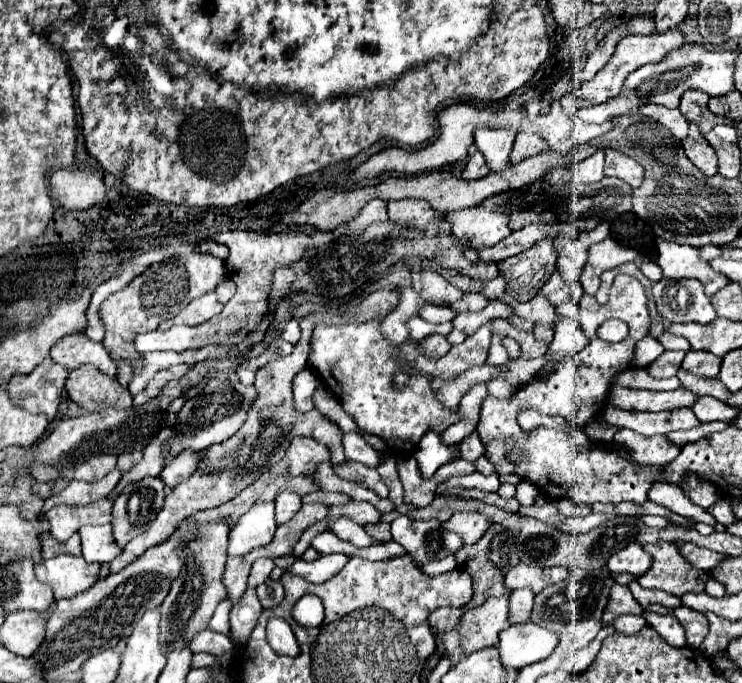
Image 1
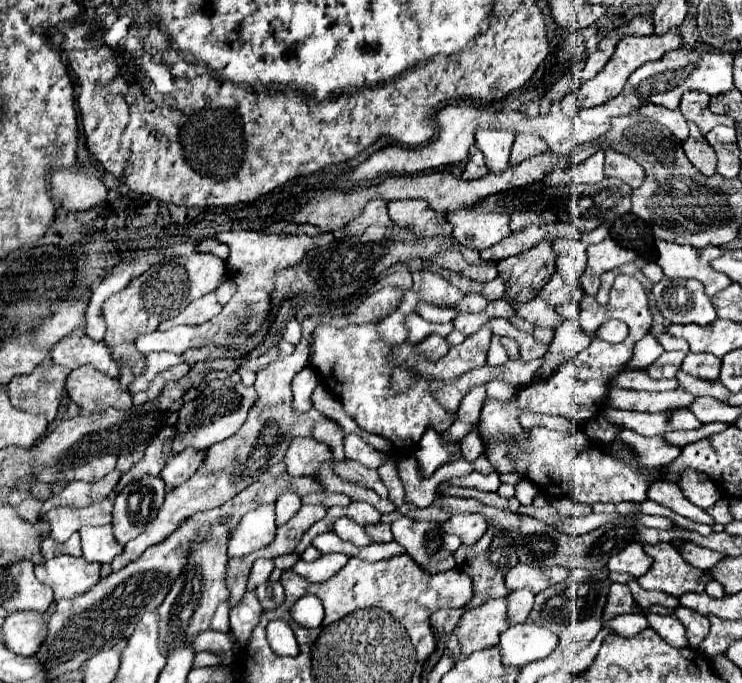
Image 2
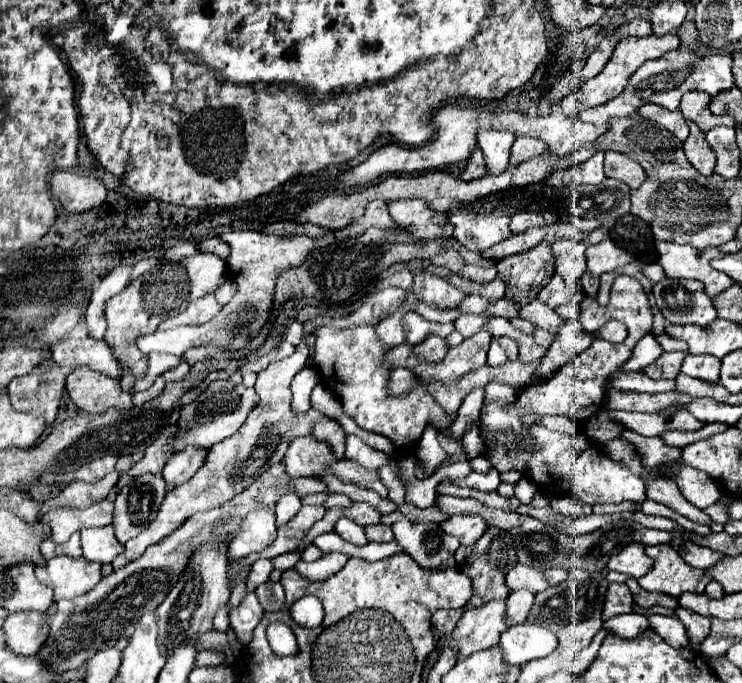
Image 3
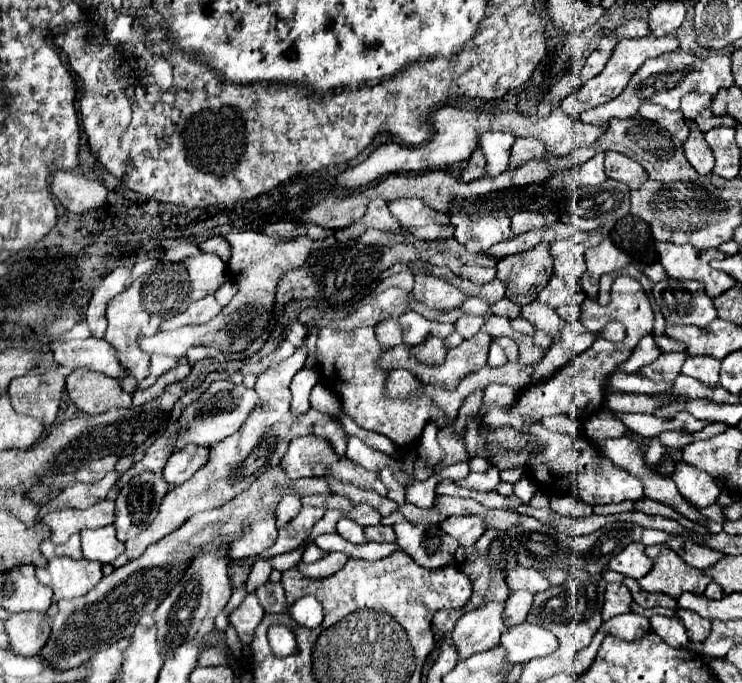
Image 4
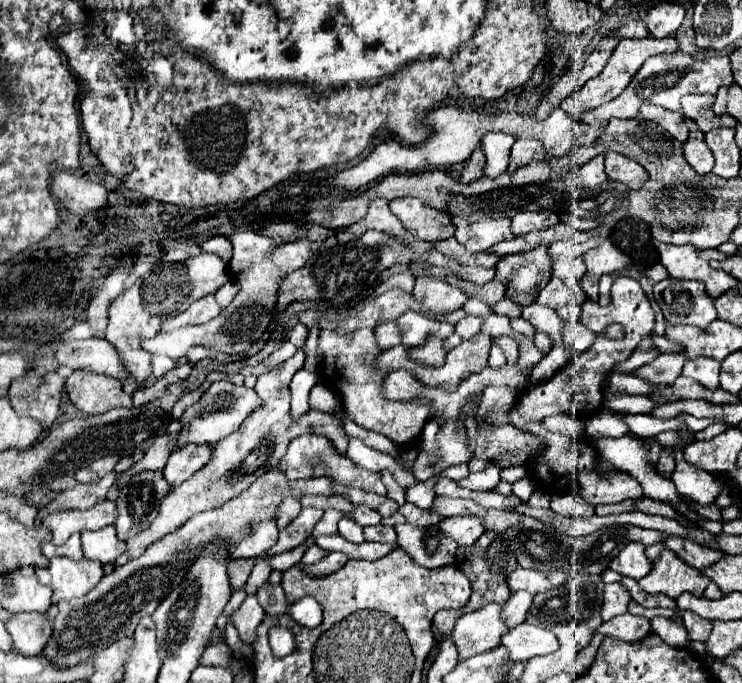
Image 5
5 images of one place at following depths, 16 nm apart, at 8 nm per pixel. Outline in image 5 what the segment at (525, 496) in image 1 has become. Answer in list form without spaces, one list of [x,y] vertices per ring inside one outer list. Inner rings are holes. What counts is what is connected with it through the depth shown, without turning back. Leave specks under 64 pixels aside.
[[[524,478],[524,480],[518,480],[518,482],[512,484],[512,492],[514,492],[518,498],[522,498],[524,502],[530,498],[530,494],[532,494],[534,490],[536,490],[536,488],[534,488],[534,484],[532,484],[530,478]]]

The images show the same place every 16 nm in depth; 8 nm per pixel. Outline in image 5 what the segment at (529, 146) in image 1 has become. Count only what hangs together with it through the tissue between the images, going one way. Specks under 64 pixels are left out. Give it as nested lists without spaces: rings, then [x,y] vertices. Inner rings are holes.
[[[518,138],[516,144],[512,146],[512,156],[510,156],[510,172],[514,172],[516,168],[522,168],[524,164],[530,164],[532,160],[544,160],[546,152],[542,148],[540,142],[536,140],[526,140],[526,138]]]

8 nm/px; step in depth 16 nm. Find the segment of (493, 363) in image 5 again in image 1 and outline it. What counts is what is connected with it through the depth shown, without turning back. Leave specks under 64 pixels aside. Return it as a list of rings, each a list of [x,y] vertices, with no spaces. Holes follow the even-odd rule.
[[[500,334],[492,336],[492,346],[490,346],[490,354],[488,354],[488,364],[490,366],[500,366],[502,362],[508,360],[508,354],[506,354],[506,350],[504,350],[500,340],[502,340]]]

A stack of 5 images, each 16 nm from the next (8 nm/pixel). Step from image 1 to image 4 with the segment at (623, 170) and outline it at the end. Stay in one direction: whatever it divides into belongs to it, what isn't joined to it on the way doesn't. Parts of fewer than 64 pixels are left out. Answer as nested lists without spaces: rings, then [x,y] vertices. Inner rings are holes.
[[[606,152],[606,176],[624,182],[630,190],[638,190],[648,180],[646,170],[638,162],[618,152]]]

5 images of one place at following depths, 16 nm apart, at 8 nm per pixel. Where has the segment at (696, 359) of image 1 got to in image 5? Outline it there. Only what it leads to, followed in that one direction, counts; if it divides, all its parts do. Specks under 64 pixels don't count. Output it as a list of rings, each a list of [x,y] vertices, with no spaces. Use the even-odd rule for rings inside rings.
[[[702,358],[702,360],[688,360],[684,364],[682,376],[688,376],[702,386],[716,390],[720,386],[720,362],[712,358]]]

